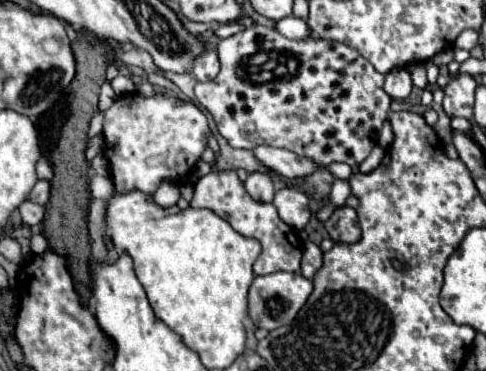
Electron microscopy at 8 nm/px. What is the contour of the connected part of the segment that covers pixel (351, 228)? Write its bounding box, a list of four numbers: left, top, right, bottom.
[325,206,361,242]

